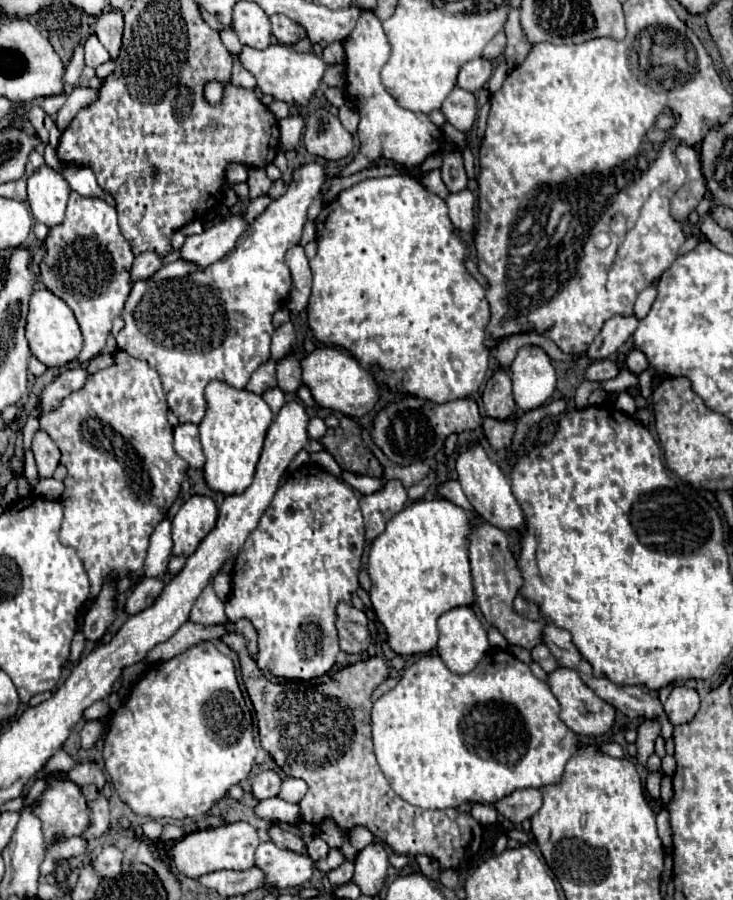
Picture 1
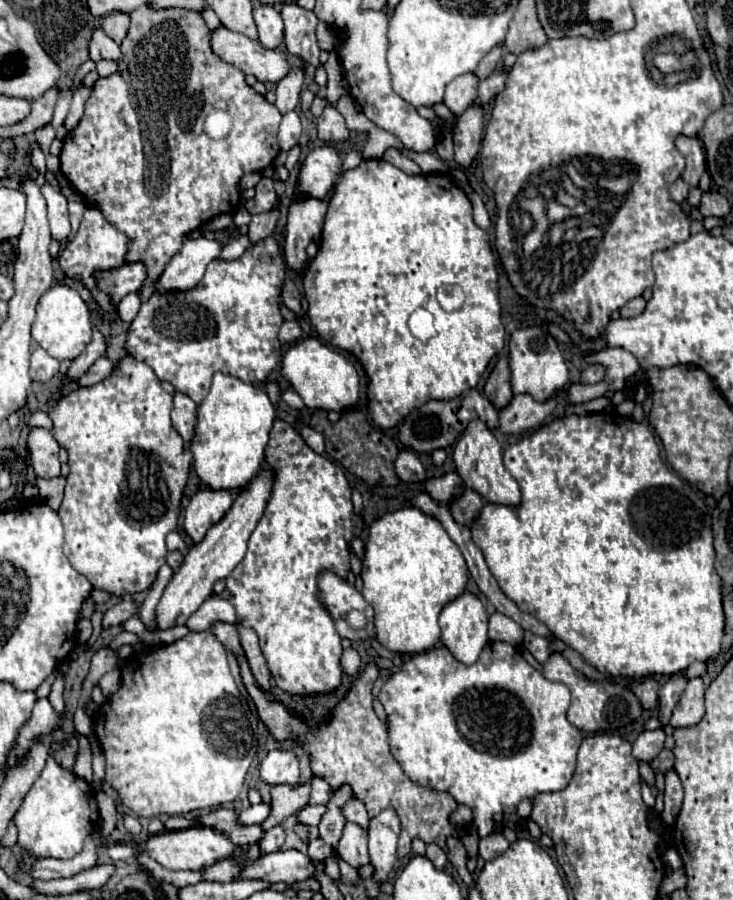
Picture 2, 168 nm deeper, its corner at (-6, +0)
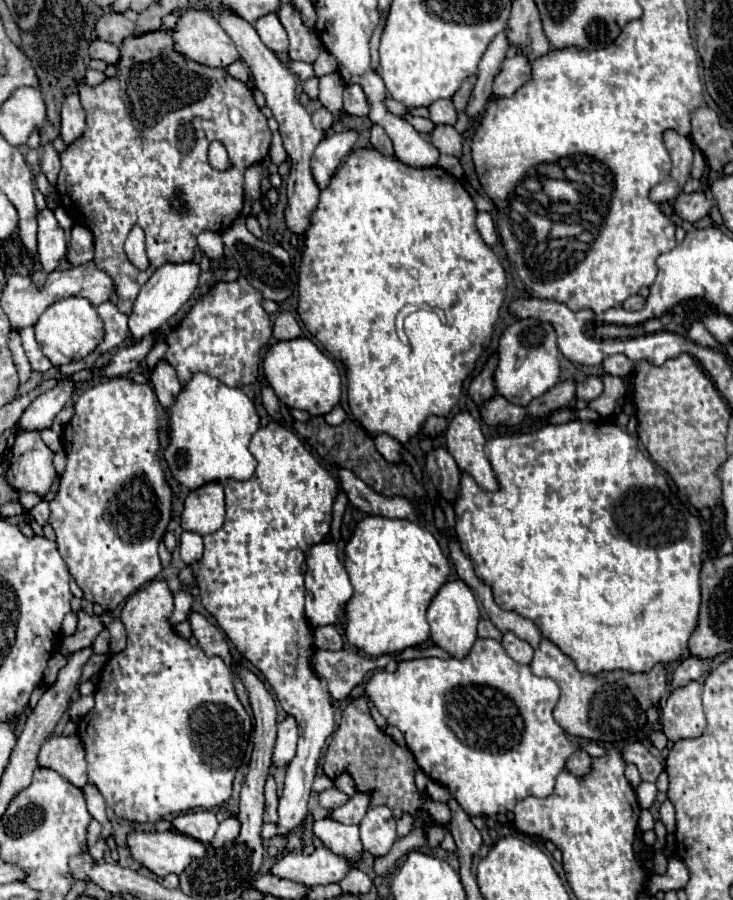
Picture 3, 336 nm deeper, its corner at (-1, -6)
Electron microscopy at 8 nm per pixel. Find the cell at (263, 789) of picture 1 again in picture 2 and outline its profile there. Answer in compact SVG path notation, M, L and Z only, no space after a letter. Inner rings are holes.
M284 748L270 750L260 764L260 778L268 784L298 784L298 756Z

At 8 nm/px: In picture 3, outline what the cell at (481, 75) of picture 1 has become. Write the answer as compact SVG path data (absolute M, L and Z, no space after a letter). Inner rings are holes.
M453 98L451 100L437 100L429 106L429 118L435 122L435 124L455 124L457 118L459 118L459 112L453 104Z

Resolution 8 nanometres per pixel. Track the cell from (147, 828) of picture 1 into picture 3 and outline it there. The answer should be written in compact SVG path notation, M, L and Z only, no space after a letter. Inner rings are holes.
M201 810L201 812L189 812L189 814L181 814L175 816L171 820L173 828L181 834L187 834L203 844L209 844L217 832L217 818L211 810Z

